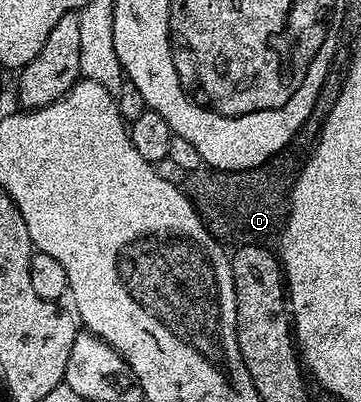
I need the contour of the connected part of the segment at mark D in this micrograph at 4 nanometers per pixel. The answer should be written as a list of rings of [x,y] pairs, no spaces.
[[[338,99],[324,114],[324,120],[318,128],[304,126],[295,134],[285,148],[282,148],[259,168],[245,168],[243,172],[225,172],[219,168],[201,167],[197,172],[189,173],[189,196],[198,196],[199,207],[205,212],[206,220],[212,222],[219,237],[235,240],[235,245],[243,252],[265,252],[274,261],[278,274],[278,288],[287,298],[292,295],[290,288],[290,268],[286,268],[286,232],[290,228],[290,220],[294,220],[294,192],[298,192],[298,184],[302,184],[302,176],[306,176],[306,168],[314,164],[314,156],[318,156],[318,148],[322,148],[322,140],[326,140],[326,127],[330,124],[330,116],[340,110],[342,101]]]

